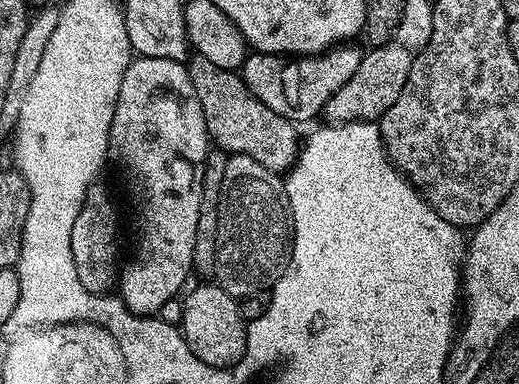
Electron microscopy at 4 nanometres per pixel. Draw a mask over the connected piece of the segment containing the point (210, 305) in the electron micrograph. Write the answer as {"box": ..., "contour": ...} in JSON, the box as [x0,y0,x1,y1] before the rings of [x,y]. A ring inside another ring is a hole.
{"box":[179,285,247,368],"contour":[[[201,285],[205,286],[197,286],[184,295],[185,307],[179,329],[184,334],[193,355],[203,360],[205,366],[228,368],[243,356],[247,323],[241,317],[238,299],[231,297],[222,286]]]}

